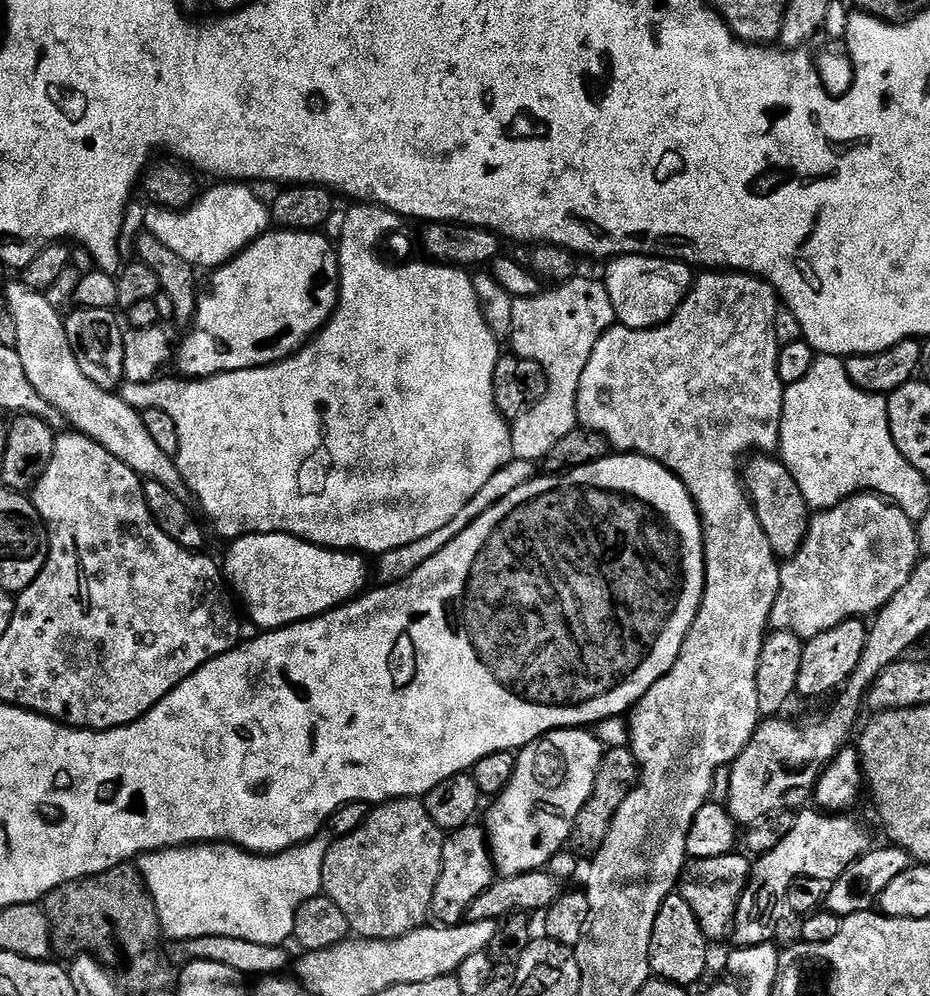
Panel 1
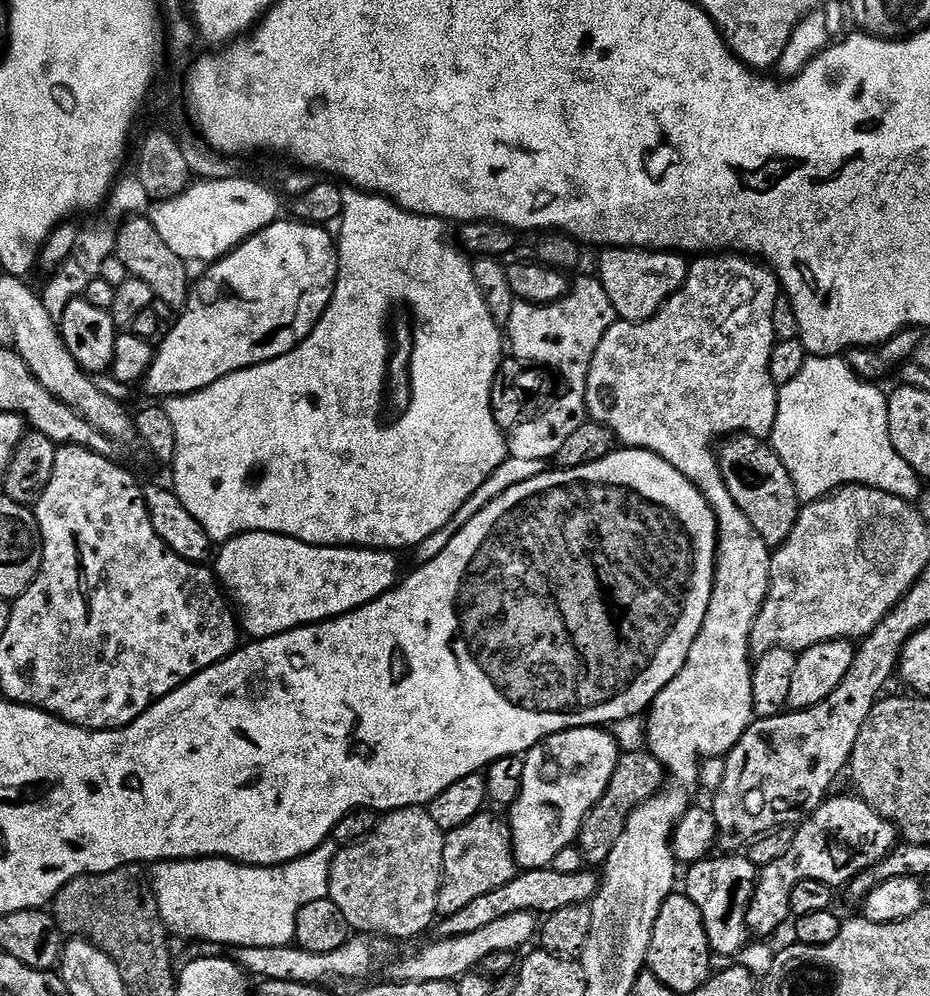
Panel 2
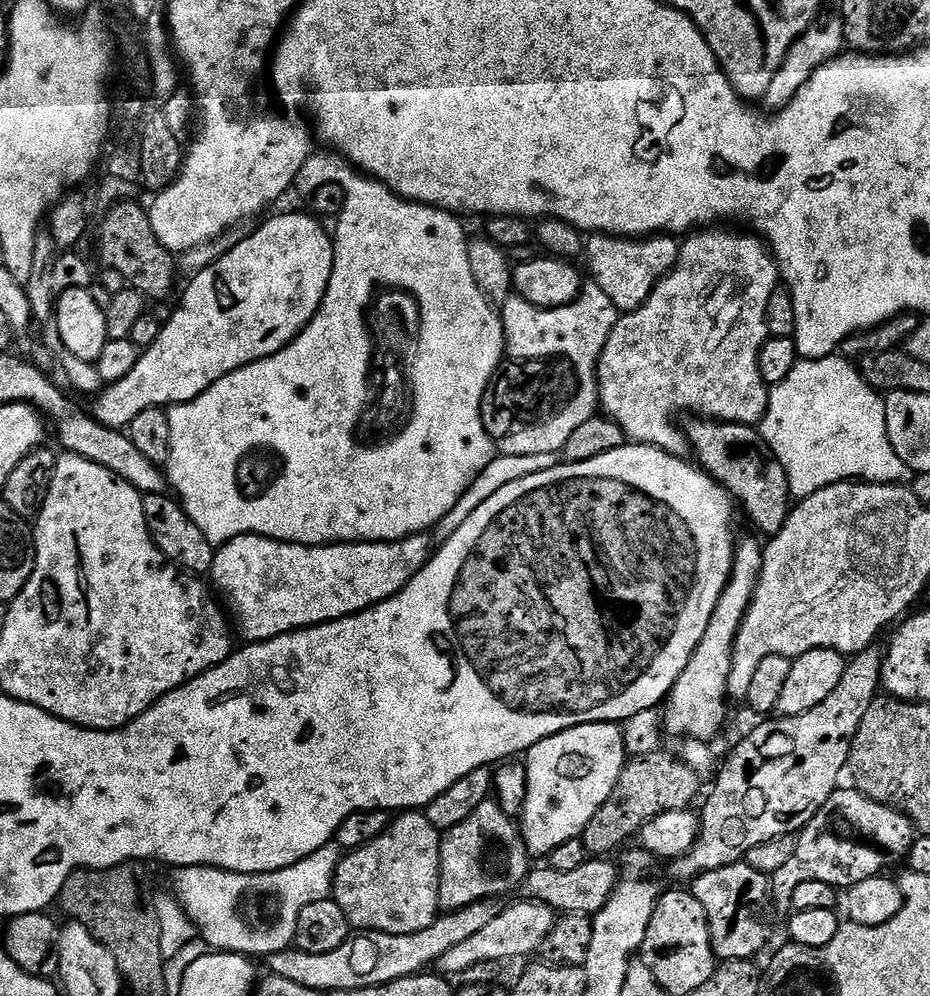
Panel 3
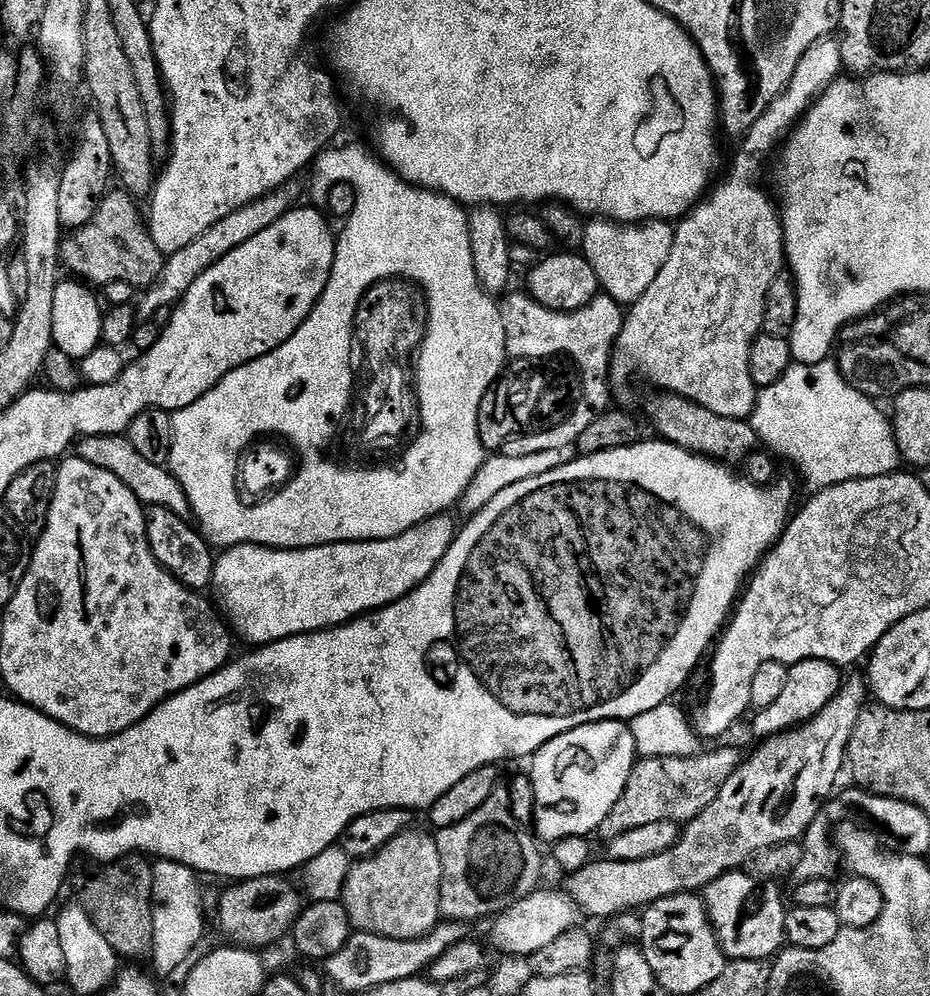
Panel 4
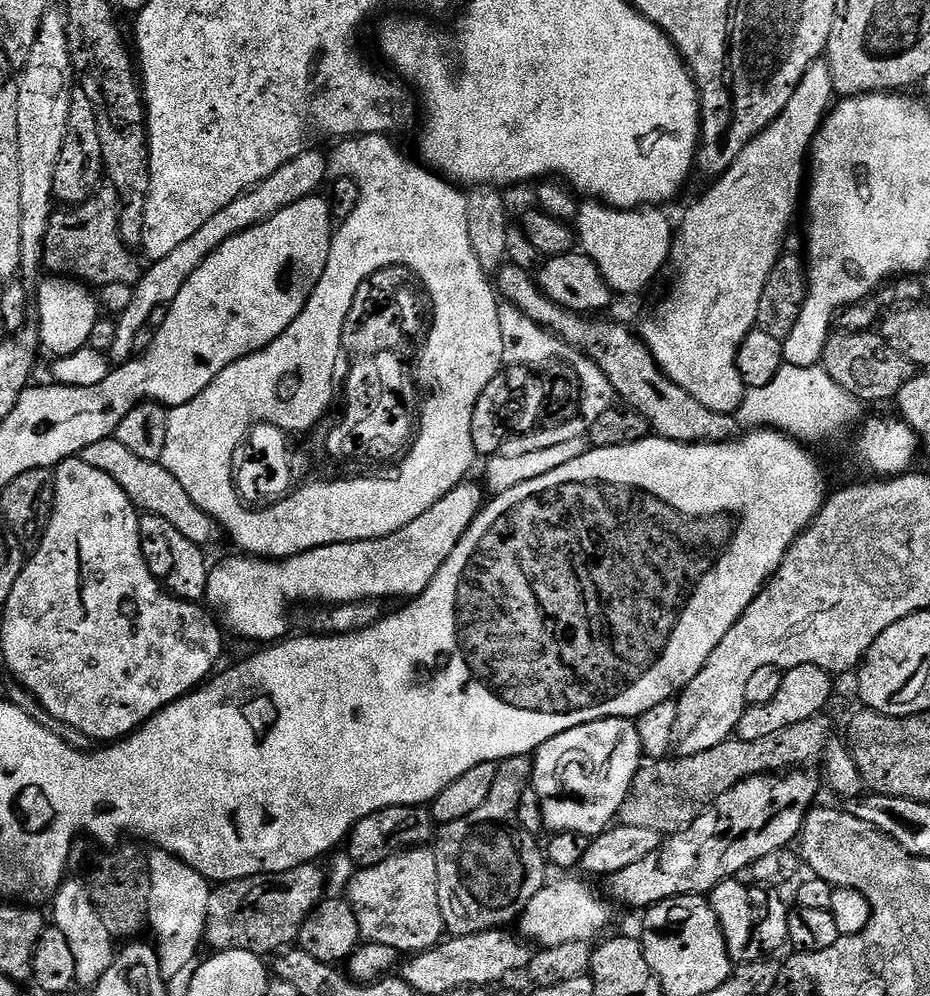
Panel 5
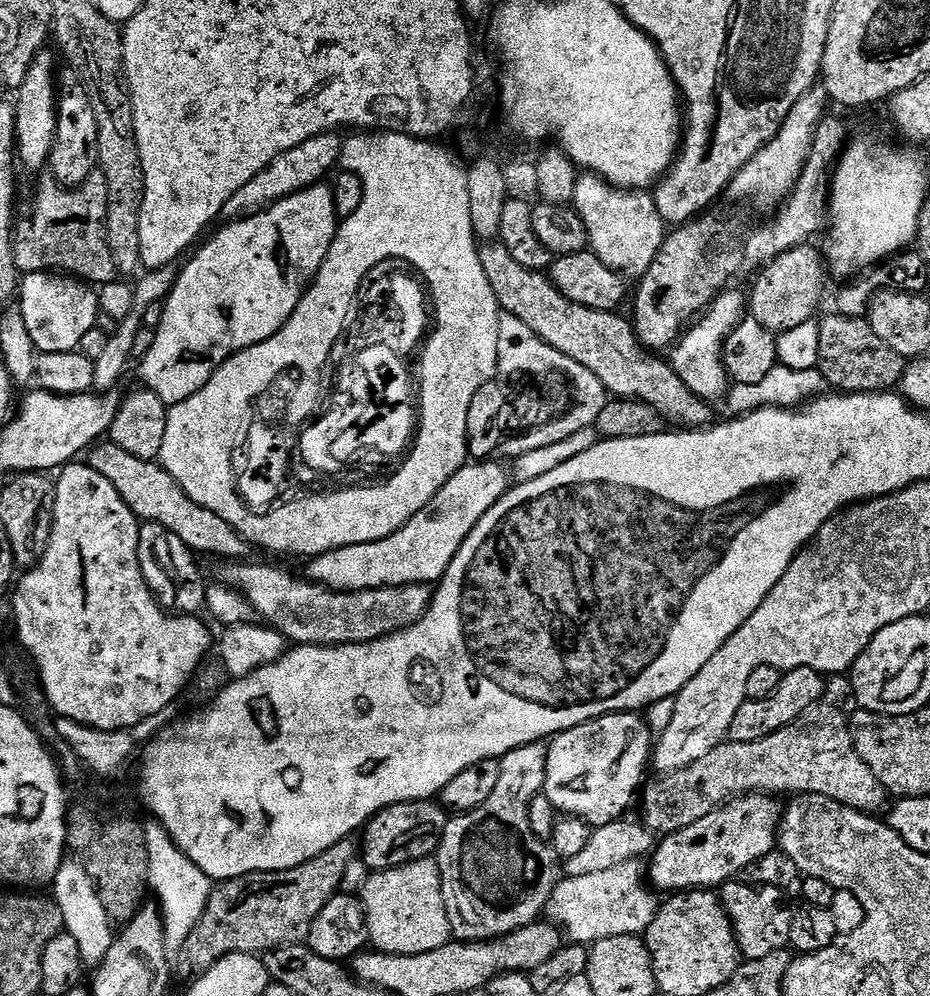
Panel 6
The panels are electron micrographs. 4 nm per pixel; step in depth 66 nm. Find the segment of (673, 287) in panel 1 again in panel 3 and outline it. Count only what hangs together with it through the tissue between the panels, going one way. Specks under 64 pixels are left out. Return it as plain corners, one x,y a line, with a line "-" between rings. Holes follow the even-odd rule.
592,234
586,240
586,259
591,283
602,286
620,313
643,306
661,279
671,272
680,257
680,244
667,234
647,238
621,238

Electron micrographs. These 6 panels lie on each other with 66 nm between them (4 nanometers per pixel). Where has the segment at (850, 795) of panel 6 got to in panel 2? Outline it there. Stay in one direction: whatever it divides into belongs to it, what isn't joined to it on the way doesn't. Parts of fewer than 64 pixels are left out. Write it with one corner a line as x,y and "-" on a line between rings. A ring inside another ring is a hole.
641,750
621,755
602,798
590,810
590,814
586,814
580,827
578,847
585,865
603,866
610,850
614,850
614,842
618,842
618,838
622,838
622,830
632,811
645,804
650,798
657,796
665,783
664,768
658,762
658,758
652,756
651,752

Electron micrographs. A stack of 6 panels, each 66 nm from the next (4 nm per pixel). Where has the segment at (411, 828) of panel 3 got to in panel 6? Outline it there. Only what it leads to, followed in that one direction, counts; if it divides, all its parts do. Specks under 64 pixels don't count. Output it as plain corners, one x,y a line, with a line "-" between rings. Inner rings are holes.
435,859
403,864
390,870
372,872
364,889
358,892
364,913
368,938
373,949
392,956
430,954
453,939
446,902
442,898
442,878

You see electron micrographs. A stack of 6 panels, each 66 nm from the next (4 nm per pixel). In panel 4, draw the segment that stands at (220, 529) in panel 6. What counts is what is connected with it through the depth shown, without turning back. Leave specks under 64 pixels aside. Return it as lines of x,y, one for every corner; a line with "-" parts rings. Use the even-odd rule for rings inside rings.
127,435
118,436
85,436
75,445
75,455
82,457
90,466
98,466
102,470
110,470
118,482
122,482
140,499
145,506
166,506
166,510
174,510
174,514
185,518
192,516
192,507
174,474
162,464
150,462
142,458
138,450
128,441

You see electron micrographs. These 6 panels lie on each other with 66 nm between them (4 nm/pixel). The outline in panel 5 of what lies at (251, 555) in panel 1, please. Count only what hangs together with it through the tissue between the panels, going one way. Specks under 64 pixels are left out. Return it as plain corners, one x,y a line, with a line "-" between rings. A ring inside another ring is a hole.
472,483
450,490
426,514
414,518
393,536
322,546
286,560
235,554
209,571
207,607
229,633
244,640
279,642
289,635
288,600
292,604
301,600
304,604
331,606
360,604
363,600
385,602
395,596
418,597
430,586
446,558
454,554
454,546
458,546
485,503
485,489

